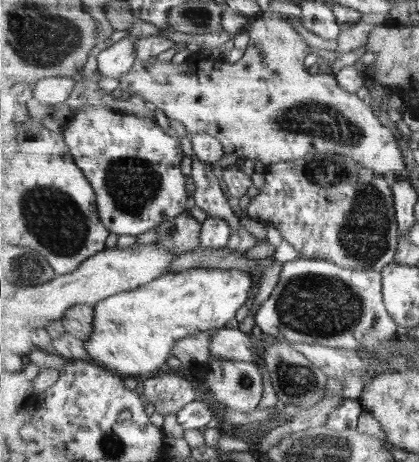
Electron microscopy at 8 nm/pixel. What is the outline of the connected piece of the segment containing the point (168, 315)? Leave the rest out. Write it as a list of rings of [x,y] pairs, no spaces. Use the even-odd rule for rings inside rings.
[[[192,268],[178,273],[169,272],[143,286],[113,295],[97,304],[94,308],[94,329],[92,335],[83,342],[83,346],[95,364],[116,374],[138,379],[155,376],[159,368],[166,370],[173,347],[182,338],[199,332],[217,332],[224,329],[229,320],[236,318],[245,302],[251,301],[249,296],[253,294],[256,285],[249,270],[237,268]]]

